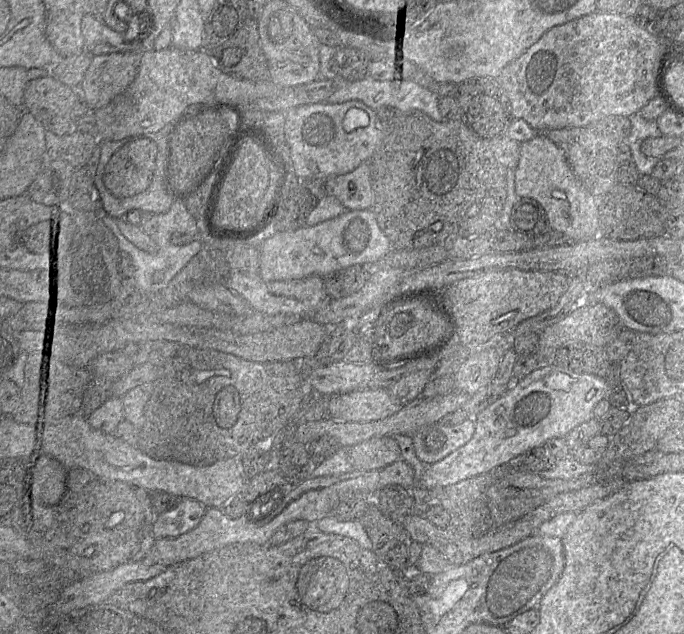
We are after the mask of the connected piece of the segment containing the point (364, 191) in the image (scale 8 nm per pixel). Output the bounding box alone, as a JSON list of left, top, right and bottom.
[333,161,375,210]

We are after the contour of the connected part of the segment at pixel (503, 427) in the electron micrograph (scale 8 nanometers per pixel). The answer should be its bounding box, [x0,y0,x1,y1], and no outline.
[422,364,611,492]

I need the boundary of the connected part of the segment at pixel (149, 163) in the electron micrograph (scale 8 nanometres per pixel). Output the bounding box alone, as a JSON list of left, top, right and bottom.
[103,137,158,198]

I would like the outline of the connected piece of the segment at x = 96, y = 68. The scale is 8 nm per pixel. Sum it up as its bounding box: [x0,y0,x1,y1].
[78,52,143,110]

